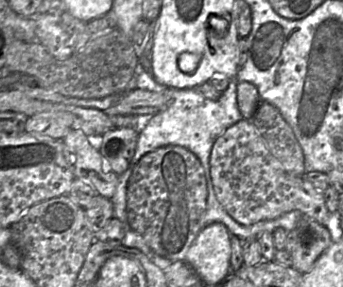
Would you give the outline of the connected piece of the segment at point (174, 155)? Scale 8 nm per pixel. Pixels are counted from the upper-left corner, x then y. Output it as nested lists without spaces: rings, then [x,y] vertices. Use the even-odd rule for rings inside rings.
[[[179,145],[160,147],[144,155],[132,171],[127,188],[128,223],[154,253],[172,262],[185,261],[190,246],[206,227],[207,195],[204,169],[197,156]]]

